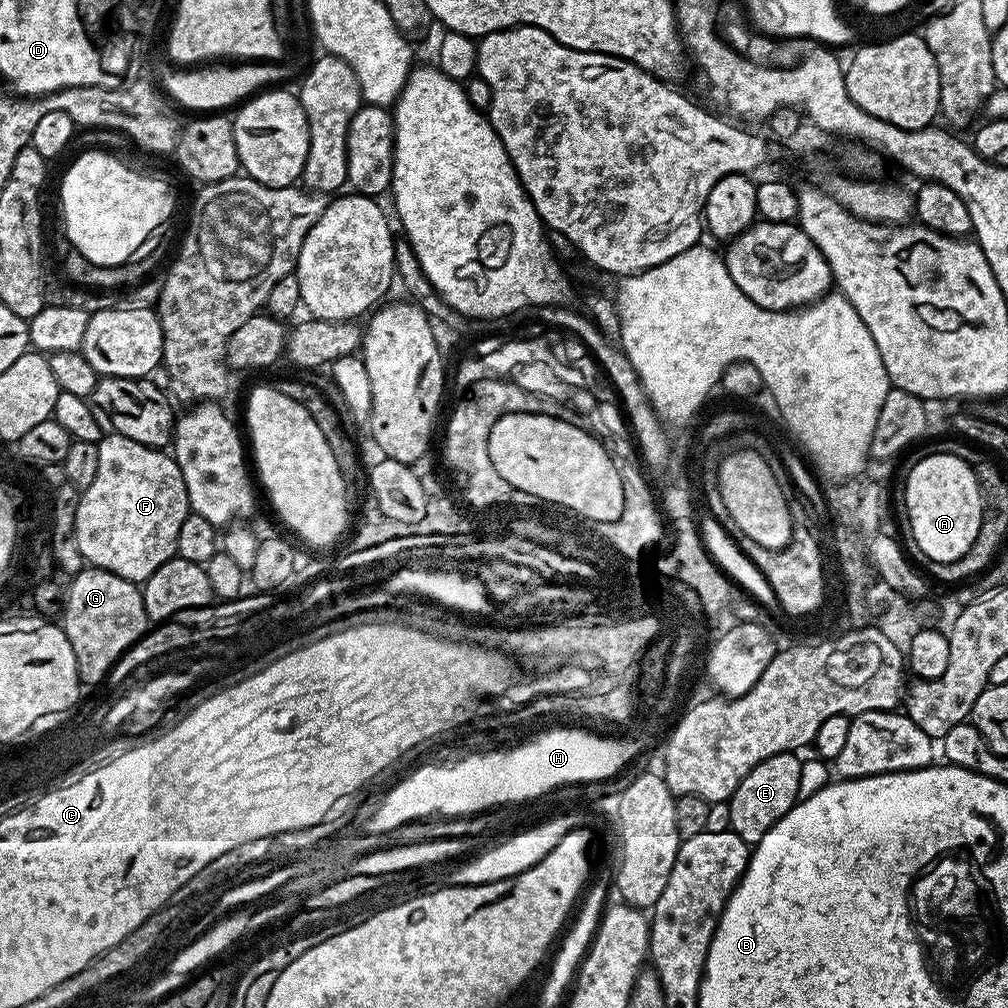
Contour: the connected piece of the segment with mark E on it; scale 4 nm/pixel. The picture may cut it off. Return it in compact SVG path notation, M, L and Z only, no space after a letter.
M783 752L758 762L758 766L754 766L754 770L750 770L746 778L742 778L742 782L726 802L727 827L737 832L748 845L755 846L762 834L766 834L766 830L774 826L774 822L778 822L778 818L785 816L796 805L797 800L801 799L798 757L796 752Z

